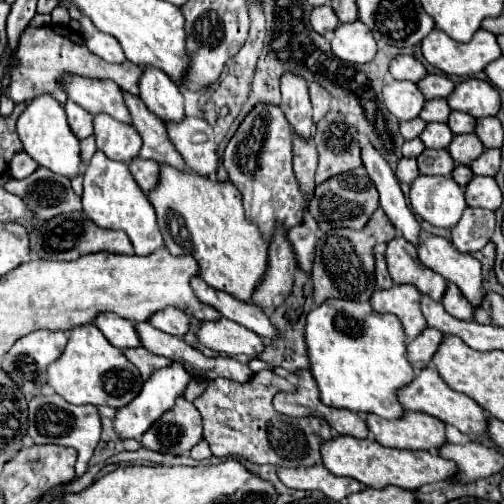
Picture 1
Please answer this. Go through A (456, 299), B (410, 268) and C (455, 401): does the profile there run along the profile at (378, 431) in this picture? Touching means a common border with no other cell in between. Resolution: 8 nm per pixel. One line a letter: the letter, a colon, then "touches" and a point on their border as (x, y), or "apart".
A: apart
B: apart
C: touches (427, 414)

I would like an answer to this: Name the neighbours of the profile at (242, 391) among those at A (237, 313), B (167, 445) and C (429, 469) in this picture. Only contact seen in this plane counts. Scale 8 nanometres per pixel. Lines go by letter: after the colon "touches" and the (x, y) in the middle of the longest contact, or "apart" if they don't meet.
A: apart
B: touches (201, 418)
C: touches (320, 444)

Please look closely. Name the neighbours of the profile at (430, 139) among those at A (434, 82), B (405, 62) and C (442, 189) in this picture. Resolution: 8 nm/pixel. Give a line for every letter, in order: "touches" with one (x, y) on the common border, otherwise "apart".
A: apart
B: apart
C: apart

